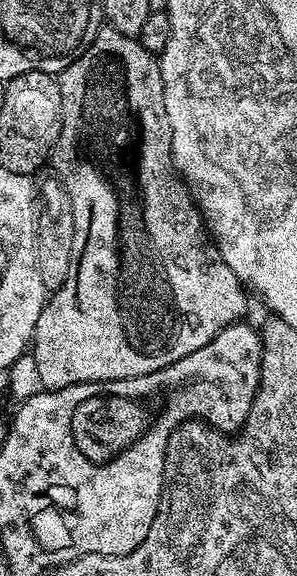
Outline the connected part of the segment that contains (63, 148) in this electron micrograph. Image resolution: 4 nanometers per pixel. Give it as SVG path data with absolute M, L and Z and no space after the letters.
M107 27L88 45L70 65L57 77L62 95L62 129L54 144L52 165L62 184L68 190L72 202L72 214L76 222L76 238L72 238L72 267L68 270L68 282L47 299L44 310L36 322L32 341L32 355L40 369L40 382L43 389L67 388L73 384L91 384L101 380L127 380L144 374L152 374L180 358L200 350L220 330L230 324L237 324L246 312L247 289L238 275L230 269L202 219L202 213L186 181L174 168L172 150L172 130L164 110L164 78L162 65L156 56L145 49L141 39L120 34L115 28Z

